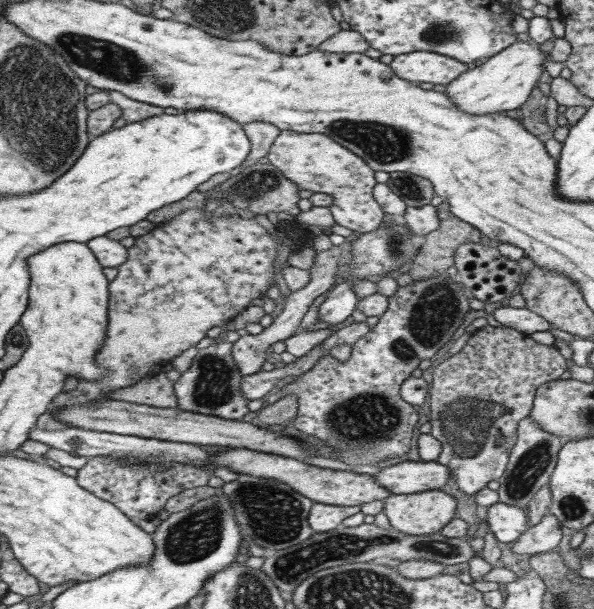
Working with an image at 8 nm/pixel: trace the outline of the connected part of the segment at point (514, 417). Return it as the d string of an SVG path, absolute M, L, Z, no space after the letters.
M491 325L476 330L459 354L444 360L435 368L428 398L431 434L442 444L437 461L451 470L453 479L463 493L475 495L484 490L489 482L501 479L509 462L511 448L517 442L519 422L529 417L537 388L558 380L568 368L567 355L559 345L537 344L530 335L518 330Z

